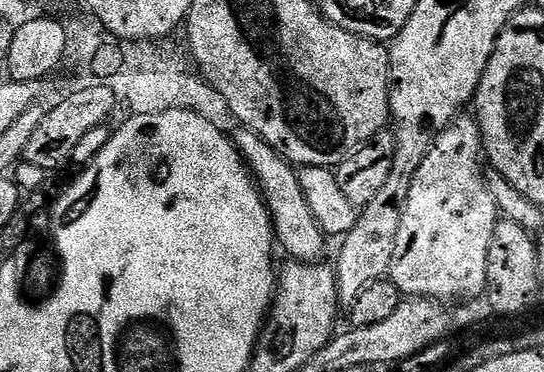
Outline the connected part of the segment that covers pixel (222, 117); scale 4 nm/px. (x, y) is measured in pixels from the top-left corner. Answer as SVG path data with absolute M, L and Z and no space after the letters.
M155 48L128 49L118 73L103 82L122 103L125 102L133 116L179 110L197 111L223 133L233 134L240 129L237 116L230 111L225 98L202 75L193 71L189 64L188 67L179 55L151 49Z

